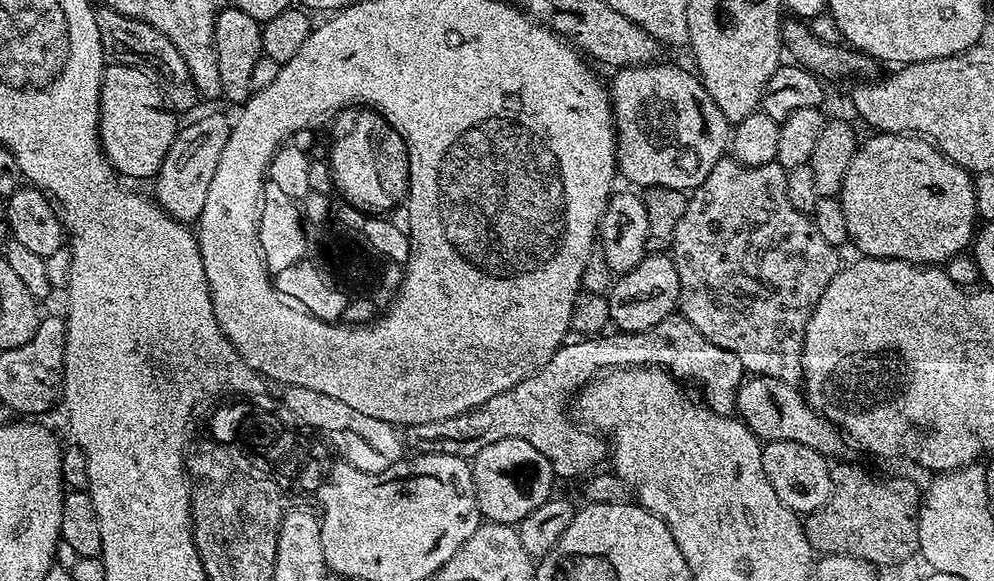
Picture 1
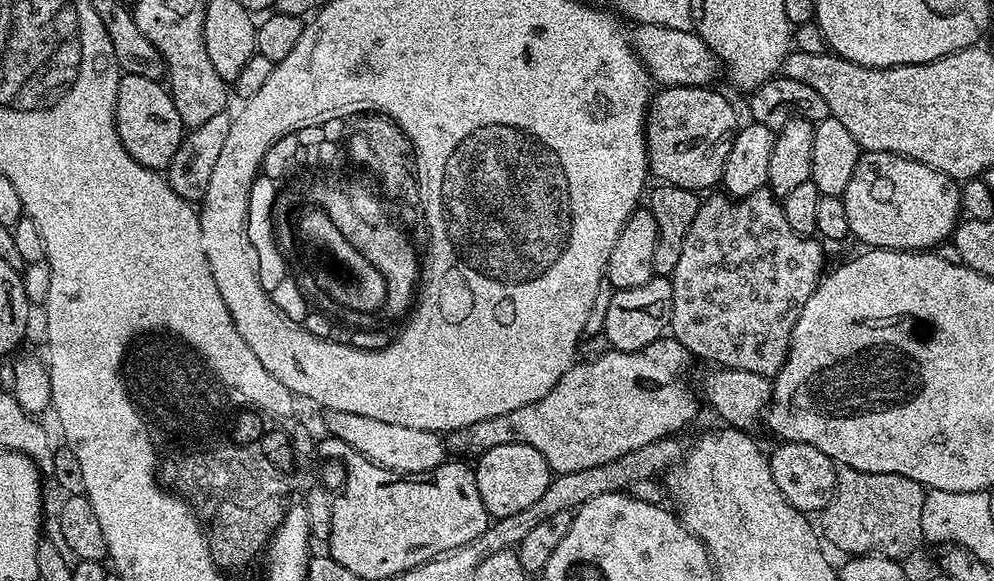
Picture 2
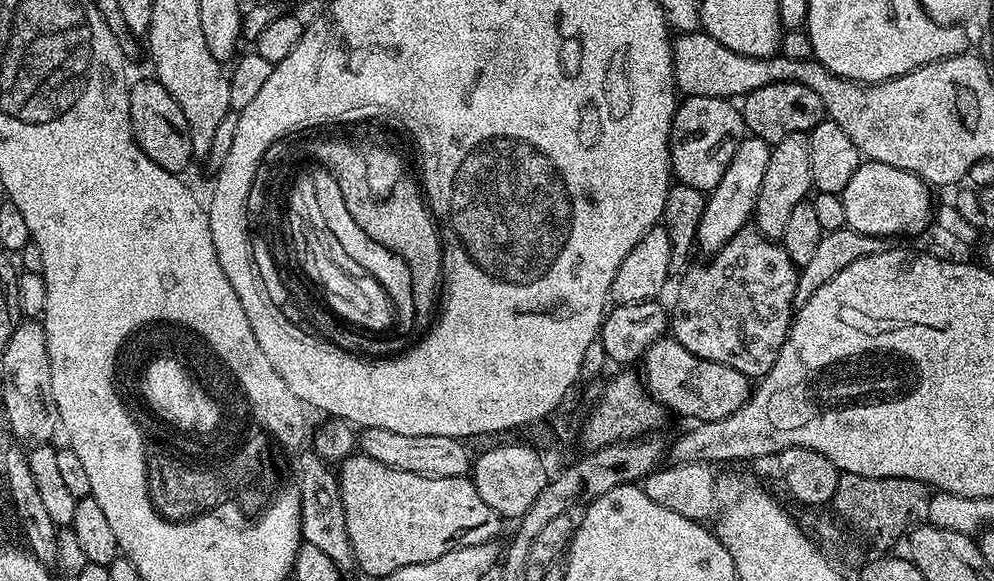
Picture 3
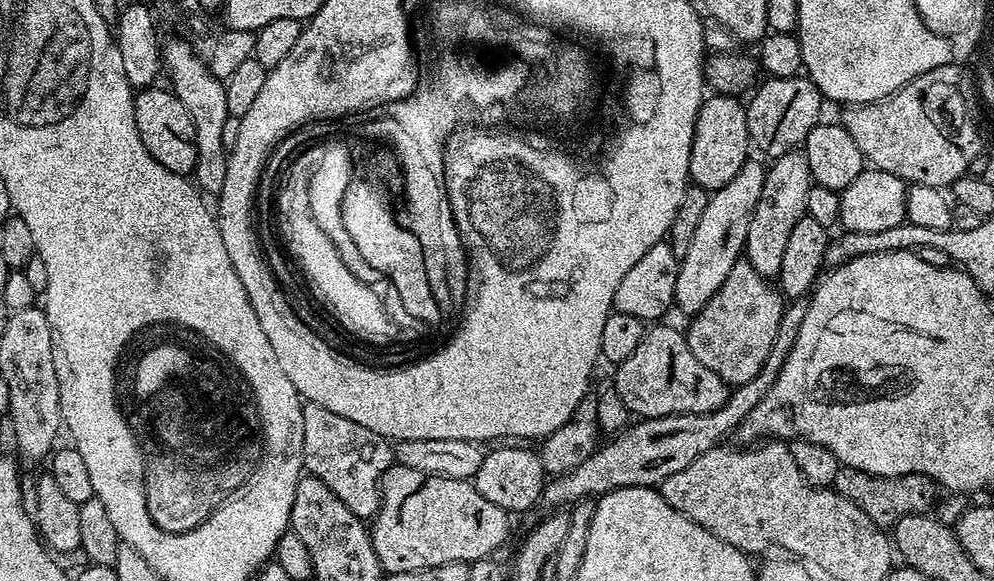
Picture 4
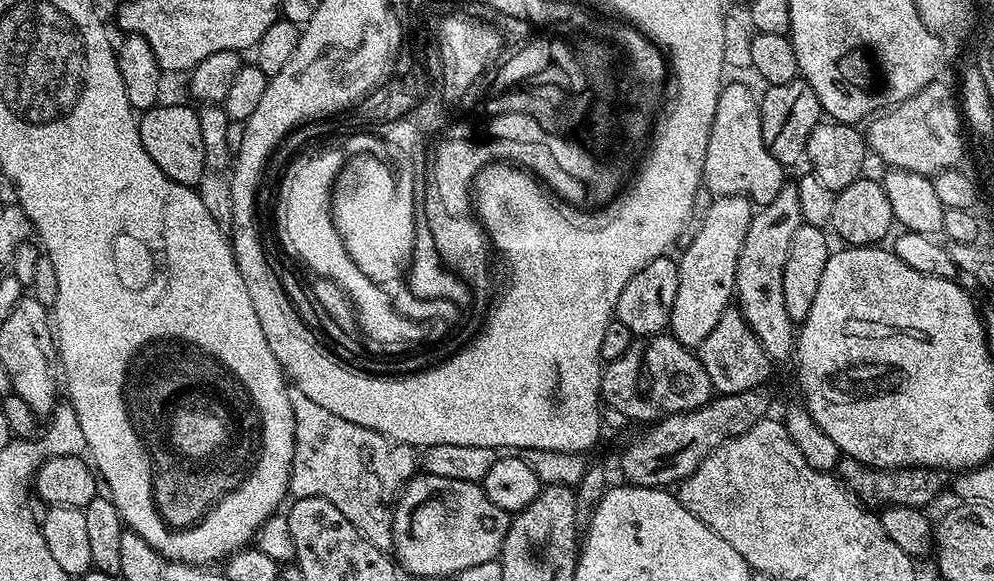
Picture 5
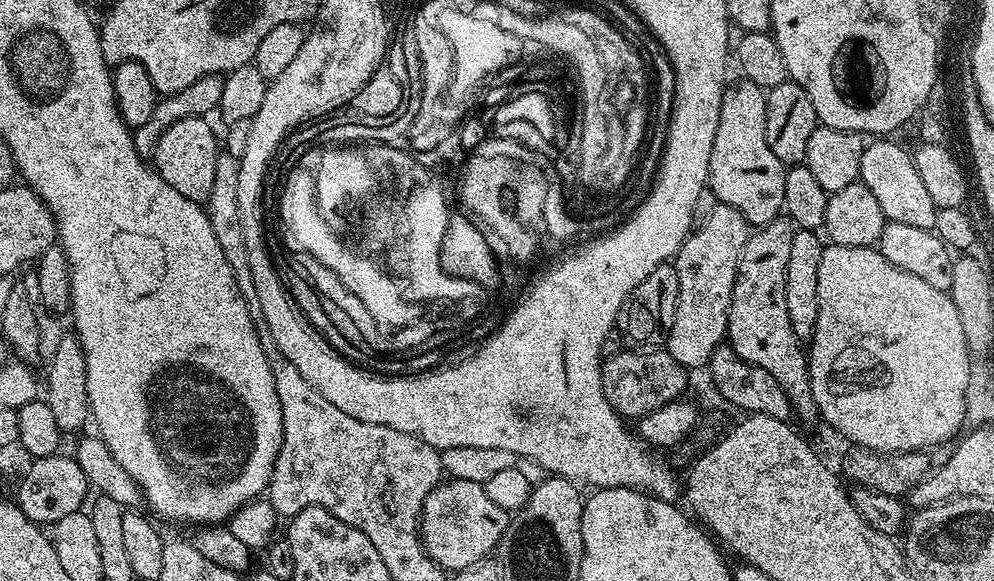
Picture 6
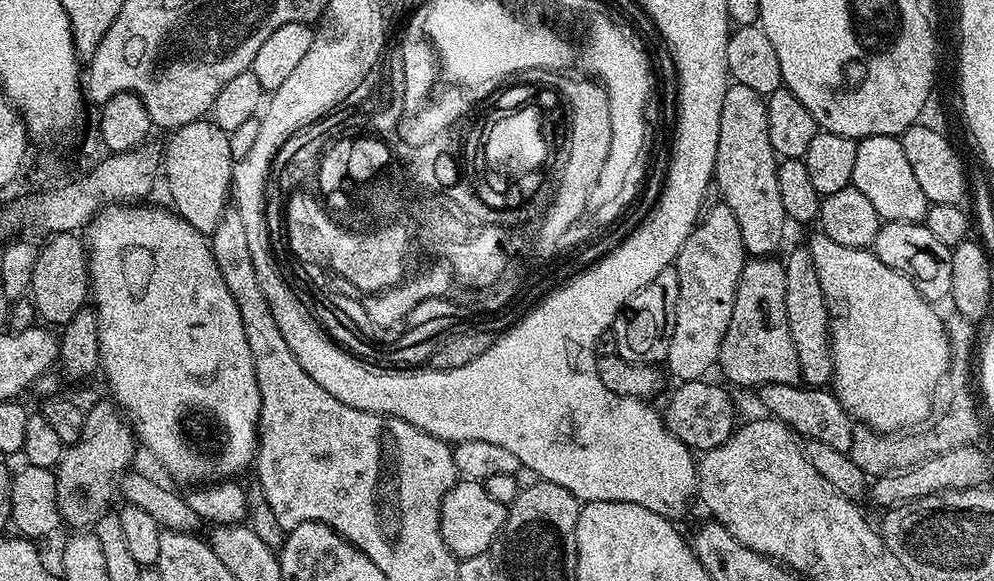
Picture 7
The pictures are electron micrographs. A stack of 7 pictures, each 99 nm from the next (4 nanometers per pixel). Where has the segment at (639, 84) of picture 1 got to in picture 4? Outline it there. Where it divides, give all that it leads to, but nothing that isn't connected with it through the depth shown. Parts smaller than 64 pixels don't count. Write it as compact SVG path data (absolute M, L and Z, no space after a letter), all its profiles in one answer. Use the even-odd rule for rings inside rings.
M712 94L705 99L698 110L696 119L696 137L692 143L688 175L697 188L706 188L709 193L717 192L744 163L750 159L750 141L746 130L745 105L734 96Z

